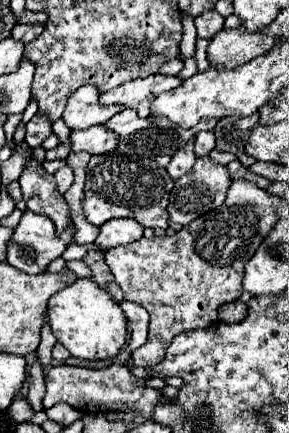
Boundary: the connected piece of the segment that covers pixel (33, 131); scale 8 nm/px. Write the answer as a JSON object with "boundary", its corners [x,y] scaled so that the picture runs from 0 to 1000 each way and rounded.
{"boundary":[[[118,268],[97,286],[90,286],[90,328],[125,342],[159,323],[159,309],[180,305],[180,286],[166,286],[166,273],[152,268]]]}

